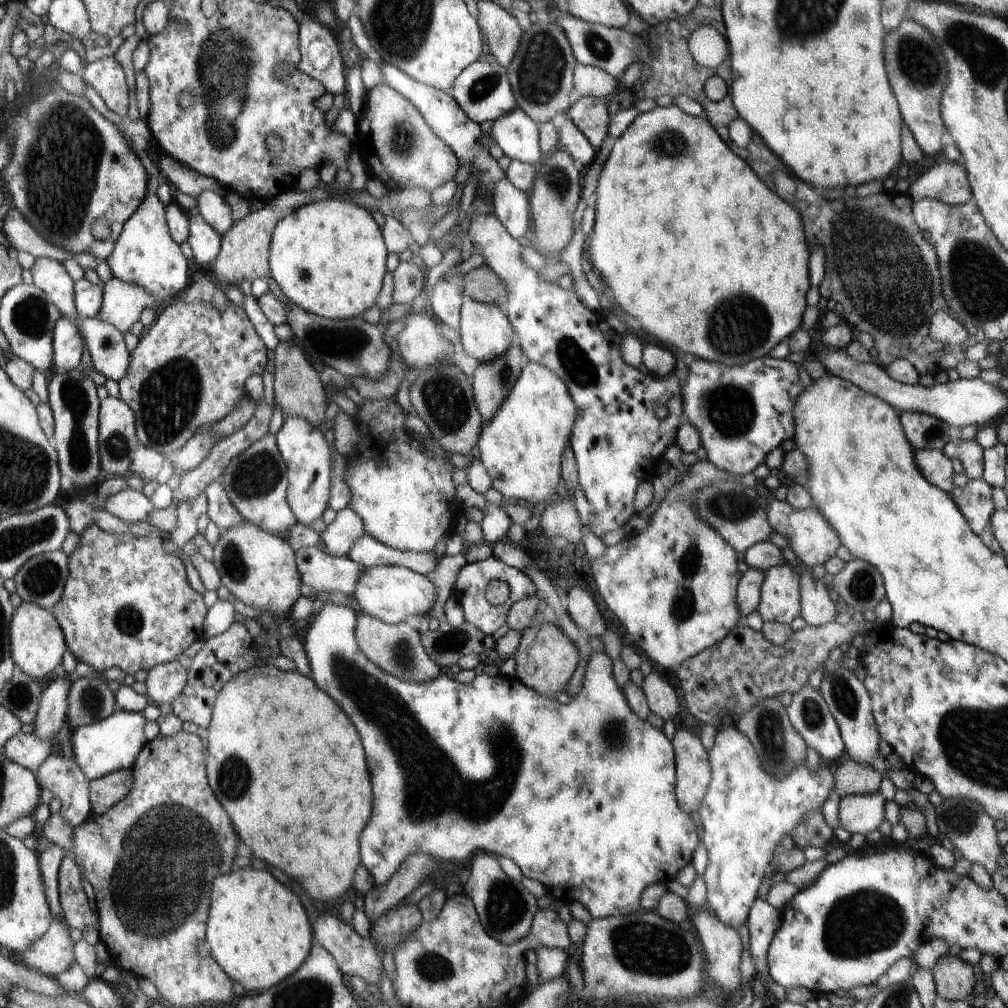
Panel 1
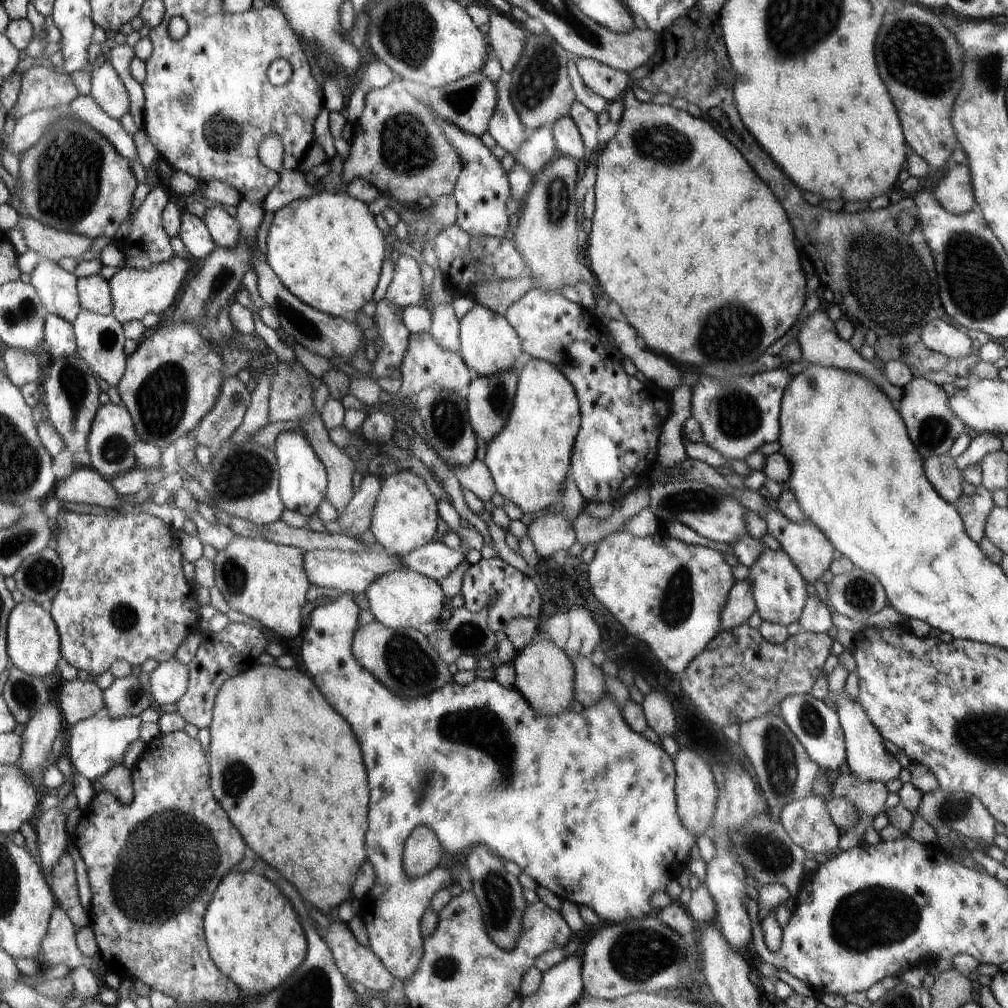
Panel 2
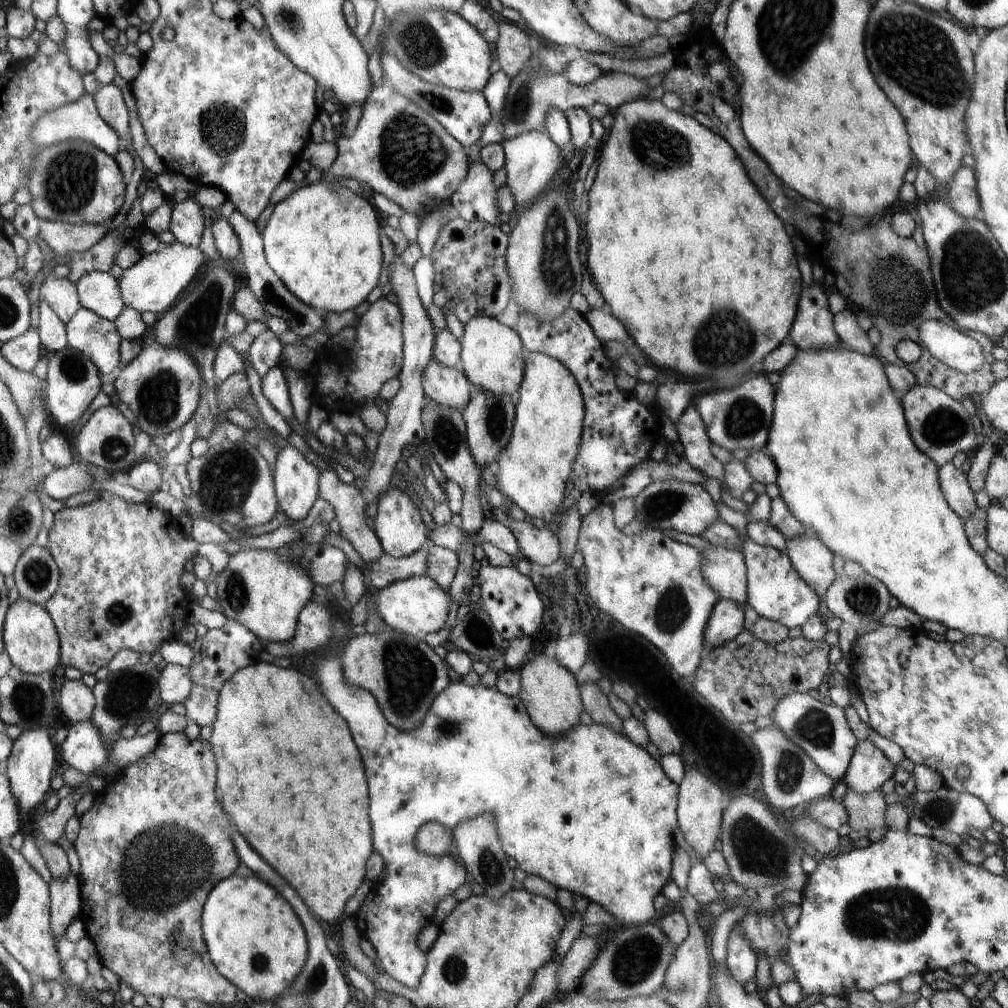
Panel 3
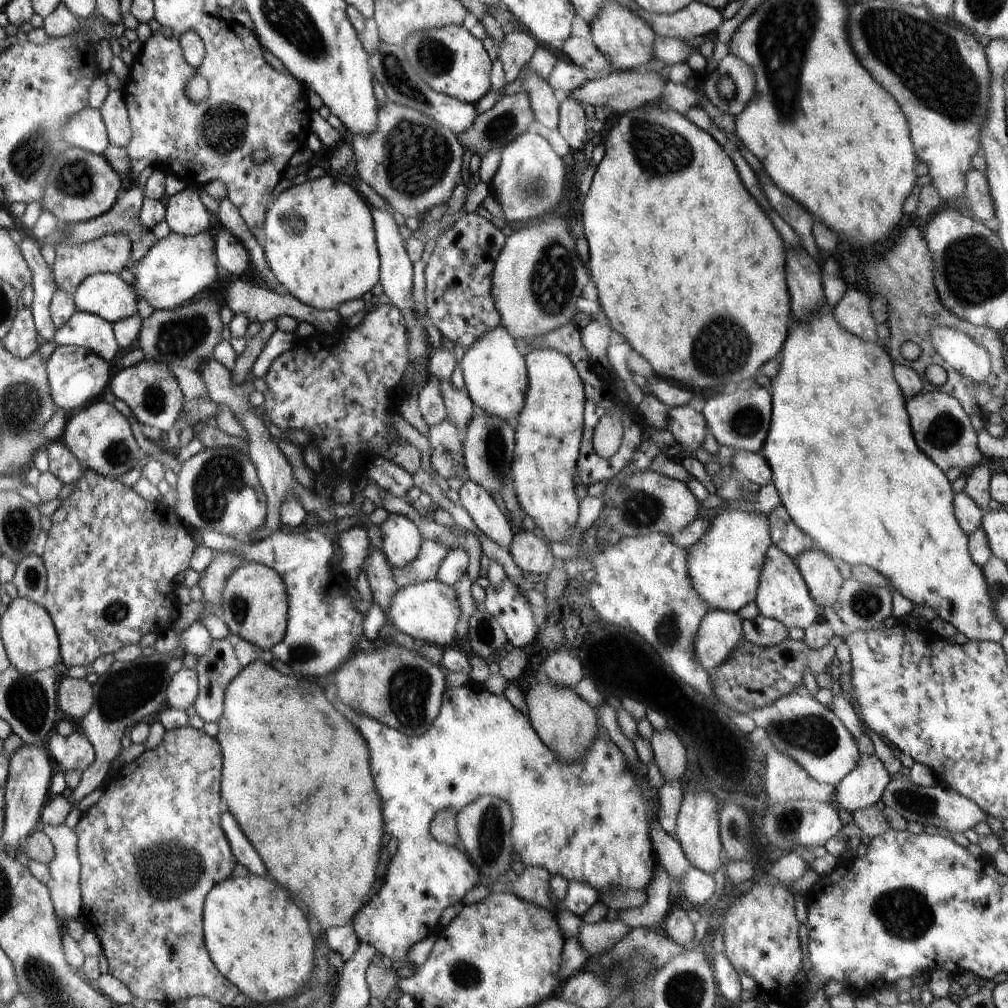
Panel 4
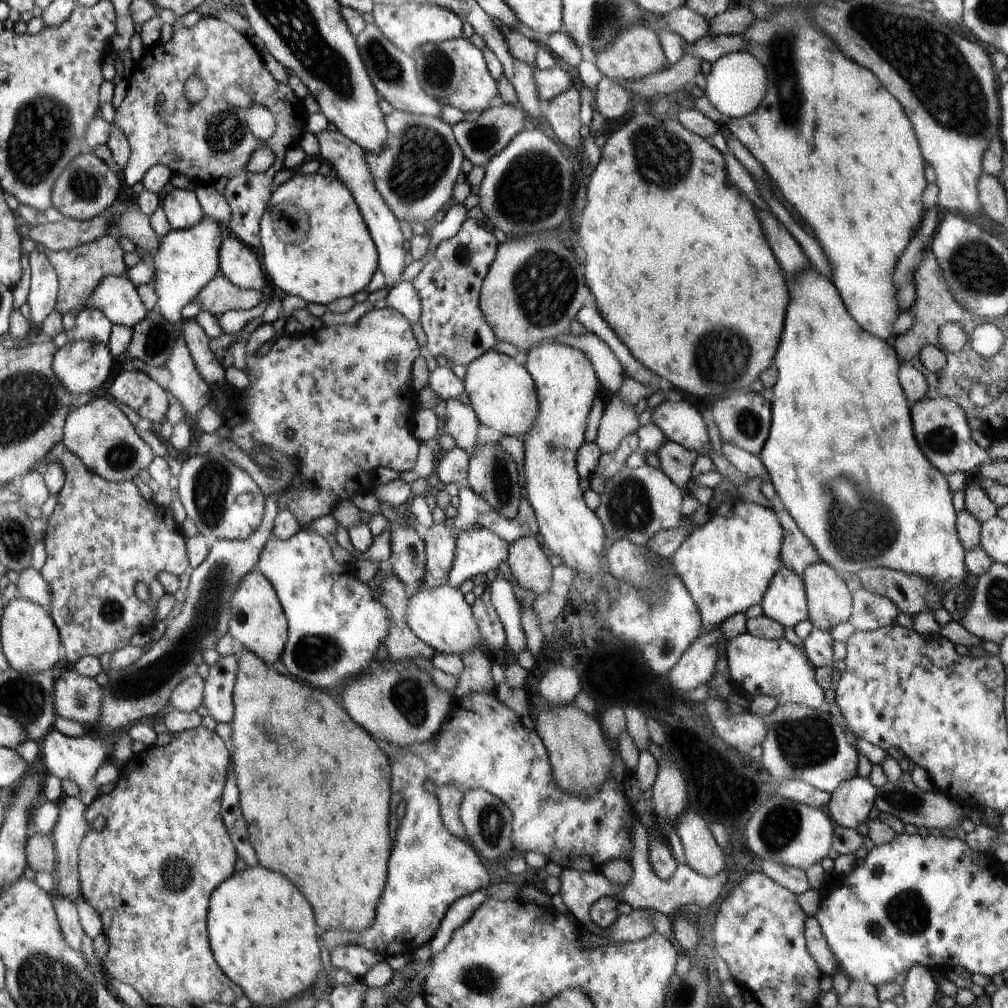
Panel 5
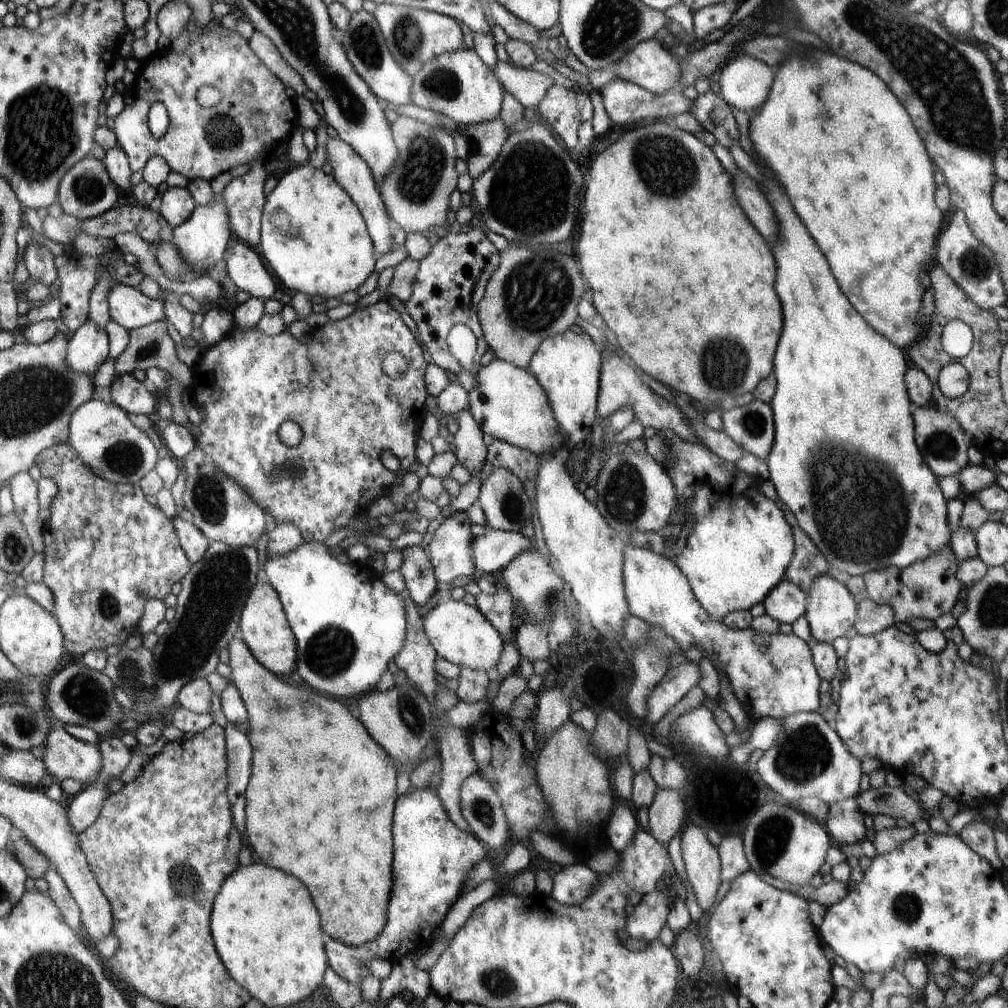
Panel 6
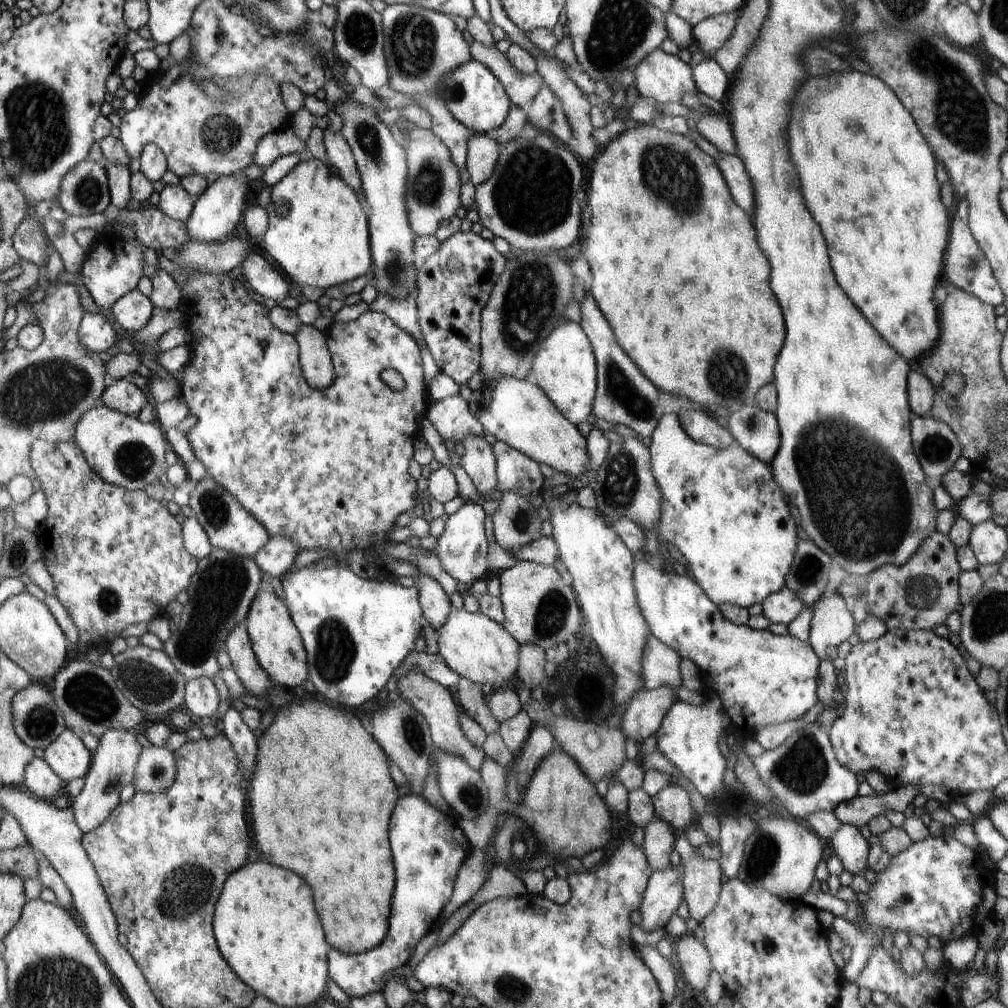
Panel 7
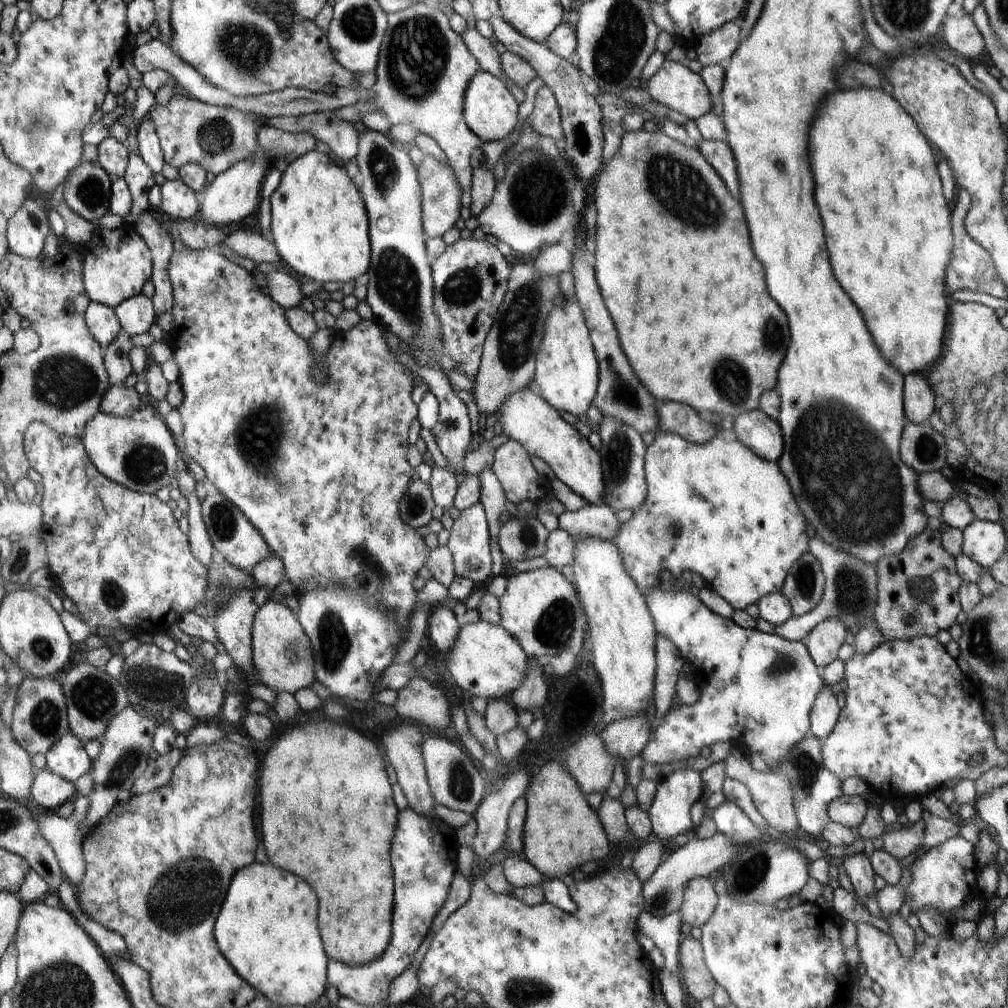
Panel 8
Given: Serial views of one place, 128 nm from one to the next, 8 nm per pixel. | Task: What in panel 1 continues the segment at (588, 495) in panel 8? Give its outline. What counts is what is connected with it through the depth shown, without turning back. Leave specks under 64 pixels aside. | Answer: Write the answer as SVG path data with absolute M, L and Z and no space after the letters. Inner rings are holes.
M464 295L460 310L459 334L462 339L462 348L468 356L472 356L478 362L490 362L504 354L512 346L512 342L518 341L518 334L504 314L504 310L496 304L482 303Z

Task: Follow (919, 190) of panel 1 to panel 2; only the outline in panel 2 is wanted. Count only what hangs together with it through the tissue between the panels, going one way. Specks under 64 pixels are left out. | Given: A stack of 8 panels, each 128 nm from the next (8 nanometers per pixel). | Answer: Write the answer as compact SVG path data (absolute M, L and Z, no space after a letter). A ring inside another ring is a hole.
M951 163L947 174L930 193L951 214L966 214L976 209L968 167Z

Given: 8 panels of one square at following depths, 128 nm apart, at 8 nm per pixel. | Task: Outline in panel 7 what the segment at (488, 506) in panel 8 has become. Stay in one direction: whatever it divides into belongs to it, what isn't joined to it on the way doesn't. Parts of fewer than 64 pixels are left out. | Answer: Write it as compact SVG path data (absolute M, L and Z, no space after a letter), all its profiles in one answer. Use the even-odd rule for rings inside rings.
M467 435L458 444L464 446L460 466L468 473L480 494L492 494L496 490L496 463L493 448L484 436Z

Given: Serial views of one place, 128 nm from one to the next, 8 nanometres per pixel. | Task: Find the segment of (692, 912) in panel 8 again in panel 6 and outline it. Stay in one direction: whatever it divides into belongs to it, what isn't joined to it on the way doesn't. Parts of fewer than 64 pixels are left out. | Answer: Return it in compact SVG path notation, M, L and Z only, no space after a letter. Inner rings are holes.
M688 826L680 833L682 838L682 858L688 882L703 912L717 901L719 892L721 861L718 850L710 844L701 828Z

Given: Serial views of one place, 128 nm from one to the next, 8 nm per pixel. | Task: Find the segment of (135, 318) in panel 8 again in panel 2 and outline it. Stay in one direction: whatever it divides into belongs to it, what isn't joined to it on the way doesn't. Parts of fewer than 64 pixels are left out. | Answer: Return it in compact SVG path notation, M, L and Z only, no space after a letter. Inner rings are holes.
M100 274L77 278L77 294L81 309L102 315L112 315L110 286Z

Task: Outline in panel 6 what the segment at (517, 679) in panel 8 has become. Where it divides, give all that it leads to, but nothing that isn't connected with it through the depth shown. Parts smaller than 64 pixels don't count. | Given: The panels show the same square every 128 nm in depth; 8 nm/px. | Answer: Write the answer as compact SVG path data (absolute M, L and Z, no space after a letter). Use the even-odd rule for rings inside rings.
M452 598L447 603L437 604L421 619L428 642L444 660L461 668L466 666L478 672L486 670L486 673L500 663L505 647L500 634L475 607L468 606L463 600Z

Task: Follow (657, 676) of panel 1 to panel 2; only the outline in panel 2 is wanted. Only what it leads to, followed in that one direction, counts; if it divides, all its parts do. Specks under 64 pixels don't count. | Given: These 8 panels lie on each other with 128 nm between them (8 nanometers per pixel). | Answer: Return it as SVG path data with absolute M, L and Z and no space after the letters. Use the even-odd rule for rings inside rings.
M651 688L650 692L644 695L642 708L648 726L652 730L656 730L658 736L661 738L673 736L674 728L676 728L676 722L674 722L676 714L674 714L674 706L670 704L670 700L662 692Z

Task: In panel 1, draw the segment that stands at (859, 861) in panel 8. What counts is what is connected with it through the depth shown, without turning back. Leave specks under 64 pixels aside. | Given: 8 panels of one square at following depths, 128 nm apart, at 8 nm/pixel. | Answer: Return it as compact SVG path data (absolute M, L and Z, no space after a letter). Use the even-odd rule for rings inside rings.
M841 664L834 672L824 674L819 692L822 694L830 714L832 714L832 717L836 720L840 728L846 754L848 754L854 762L864 764L864 766L872 766L872 768L878 770L880 774L890 778L896 786L896 790L908 792L908 794L912 796L912 800L914 800L914 806L918 808L925 815L925 819L932 824L935 817L934 805L929 801L930 797L922 794L922 792L919 792L914 787L916 774L908 769L892 770L892 768L887 768L885 766L885 759L880 757L878 748L881 738L872 715L872 700L870 700L870 694L868 694L868 690L866 690L866 686L864 686L863 682L858 679L852 670L844 668Z

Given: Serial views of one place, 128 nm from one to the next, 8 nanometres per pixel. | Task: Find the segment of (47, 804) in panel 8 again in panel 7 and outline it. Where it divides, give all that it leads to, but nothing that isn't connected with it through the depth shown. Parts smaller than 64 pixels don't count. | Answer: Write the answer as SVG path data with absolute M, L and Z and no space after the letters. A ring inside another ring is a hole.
M34 756L29 766L26 767L24 785L34 796L52 802L61 794L62 779L56 776L44 759Z

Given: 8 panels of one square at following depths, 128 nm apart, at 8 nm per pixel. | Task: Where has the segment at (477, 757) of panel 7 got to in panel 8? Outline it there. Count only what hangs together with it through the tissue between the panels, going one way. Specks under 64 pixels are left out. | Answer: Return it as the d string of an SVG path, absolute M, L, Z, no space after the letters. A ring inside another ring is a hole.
M411 677L406 686L397 691L397 700L394 708L400 718L413 718L433 730L446 730L450 721L449 703L443 691L432 686L432 683L424 677Z

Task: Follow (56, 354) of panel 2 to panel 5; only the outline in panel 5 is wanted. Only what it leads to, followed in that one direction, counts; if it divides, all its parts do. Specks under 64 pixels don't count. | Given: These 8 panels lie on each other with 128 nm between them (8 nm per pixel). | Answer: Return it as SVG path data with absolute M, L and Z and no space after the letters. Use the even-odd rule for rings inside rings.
M37 250L28 256L30 265L30 289L27 296L31 308L31 320L42 324L44 319L55 309L59 278L45 253Z

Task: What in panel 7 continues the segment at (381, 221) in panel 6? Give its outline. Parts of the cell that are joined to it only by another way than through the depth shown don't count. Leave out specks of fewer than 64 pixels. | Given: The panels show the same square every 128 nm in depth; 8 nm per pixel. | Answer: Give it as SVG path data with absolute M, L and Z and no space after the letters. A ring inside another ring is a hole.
M327 128L323 132L323 141L327 159L336 166L338 176L348 186L351 186L361 198L363 191L361 190L360 175L350 145L344 140L340 132L330 131Z

